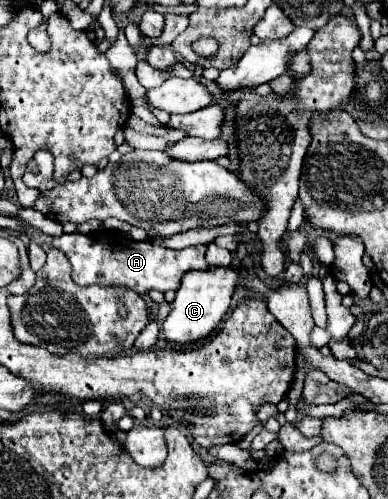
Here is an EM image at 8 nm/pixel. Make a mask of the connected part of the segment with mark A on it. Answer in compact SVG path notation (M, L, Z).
M99 232L99 234L61 234L53 238L53 246L59 248L73 266L73 280L77 286L121 286L133 290L137 294L147 294L151 290L167 292L177 290L185 272L189 270L205 270L205 244L189 246L183 250L171 250L149 240L135 242L123 234Z

